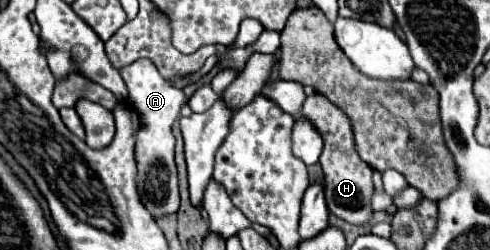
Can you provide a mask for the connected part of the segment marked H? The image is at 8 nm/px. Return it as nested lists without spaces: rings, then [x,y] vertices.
[[[312,94],[304,100],[300,116],[308,120],[324,140],[320,166],[324,170],[324,180],[326,180],[328,210],[350,224],[366,224],[372,216],[370,208],[370,196],[374,188],[372,168],[366,162],[362,162],[354,150],[354,134],[350,130],[350,120],[346,118],[346,114],[342,114],[342,110],[338,110],[338,106],[326,102],[326,98],[322,98],[320,94]]]

